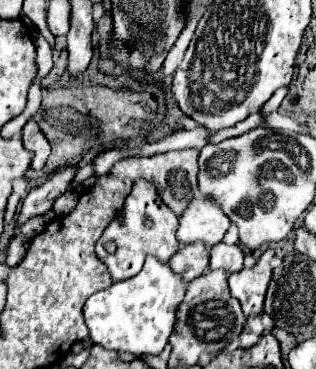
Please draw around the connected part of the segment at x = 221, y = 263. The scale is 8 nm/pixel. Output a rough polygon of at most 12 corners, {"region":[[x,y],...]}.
{"region":[[224,242],[210,250],[210,270],[244,268],[240,246]]}

